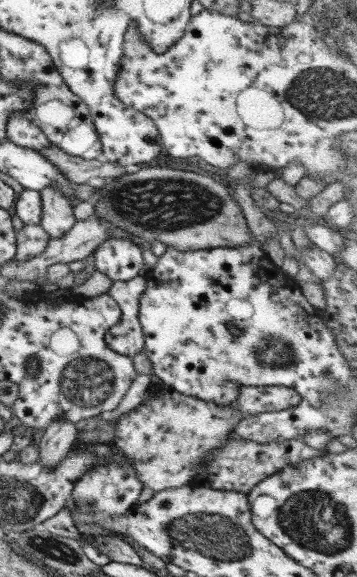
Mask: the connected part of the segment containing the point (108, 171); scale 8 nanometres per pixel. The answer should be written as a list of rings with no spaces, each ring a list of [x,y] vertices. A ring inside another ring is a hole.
[[[50,145],[45,149],[40,149],[39,153],[44,158],[47,158],[56,166],[57,170],[75,185],[88,182],[93,183],[107,178],[118,178],[123,174],[138,169],[138,167],[132,169],[108,162],[103,157],[88,160],[86,158],[72,156],[60,150],[56,145]]]

